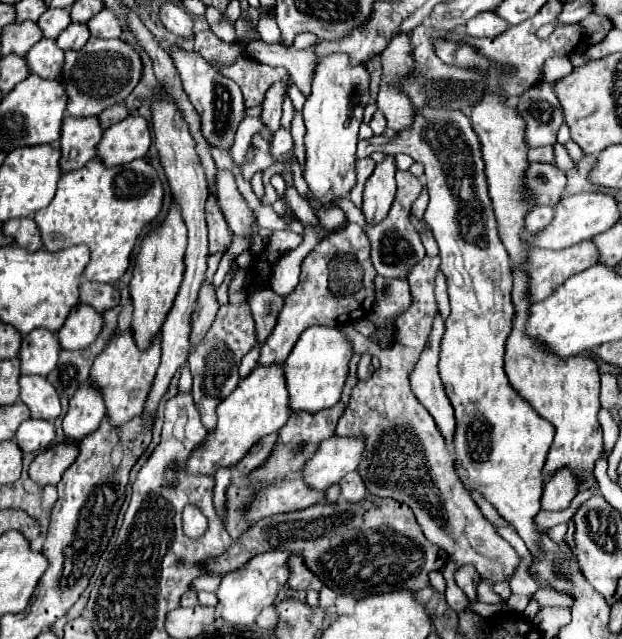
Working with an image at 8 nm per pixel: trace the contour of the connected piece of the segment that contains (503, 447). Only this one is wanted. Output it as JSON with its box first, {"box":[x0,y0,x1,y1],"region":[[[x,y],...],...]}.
{"box":[357,109,553,553],"region":[[[423,109],[415,117],[413,129],[401,131],[397,139],[387,137],[371,137],[367,141],[359,141],[357,157],[369,157],[373,151],[403,151],[425,165],[425,185],[429,187],[429,207],[425,211],[425,221],[433,231],[433,237],[439,245],[441,271],[447,277],[449,285],[449,301],[451,315],[445,321],[445,335],[441,339],[441,359],[439,373],[445,387],[445,393],[455,411],[455,433],[453,433],[453,451],[455,451],[455,473],[467,491],[479,491],[483,499],[487,499],[503,519],[513,523],[517,533],[523,537],[531,553],[539,551],[539,533],[533,533],[533,515],[541,509],[539,497],[543,489],[543,465],[547,457],[547,449],[553,441],[553,429],[543,421],[531,405],[519,401],[511,385],[507,385],[507,375],[503,369],[505,341],[513,327],[515,307],[511,301],[513,275],[509,265],[509,255],[499,239],[497,221],[491,207],[491,197],[487,191],[485,179],[485,163],[481,157],[481,143],[477,133],[471,127],[471,121],[459,111],[445,109]]]}

